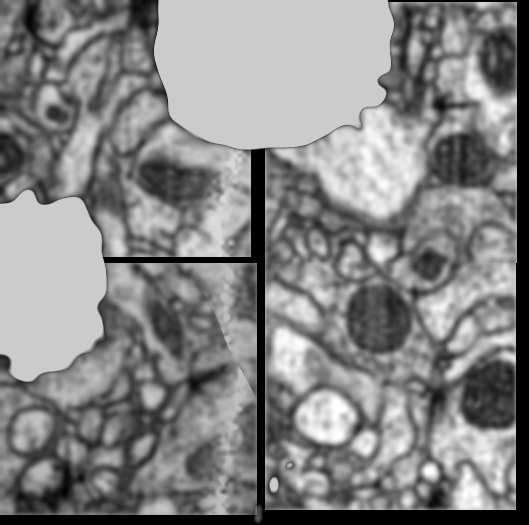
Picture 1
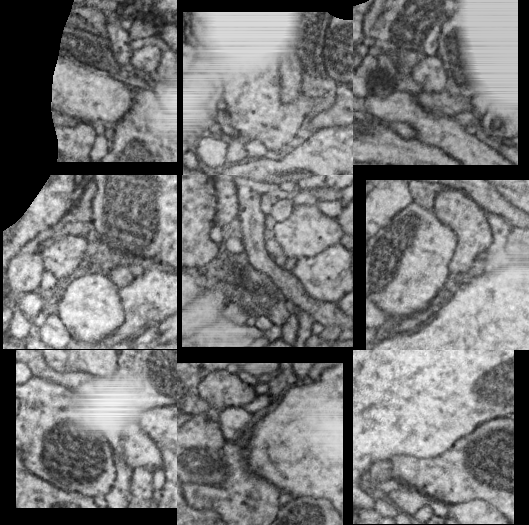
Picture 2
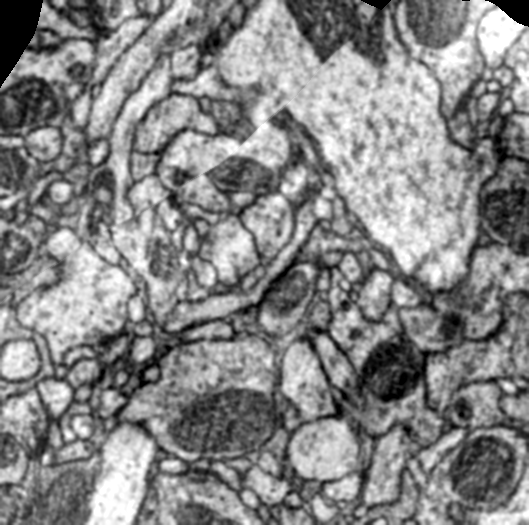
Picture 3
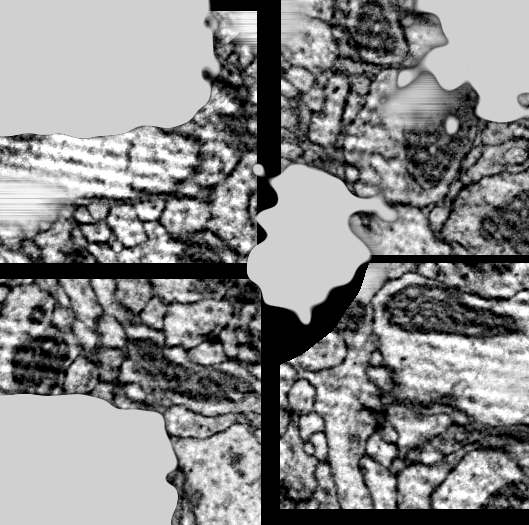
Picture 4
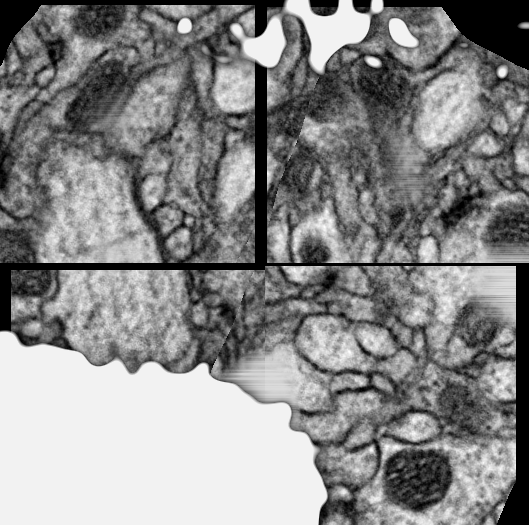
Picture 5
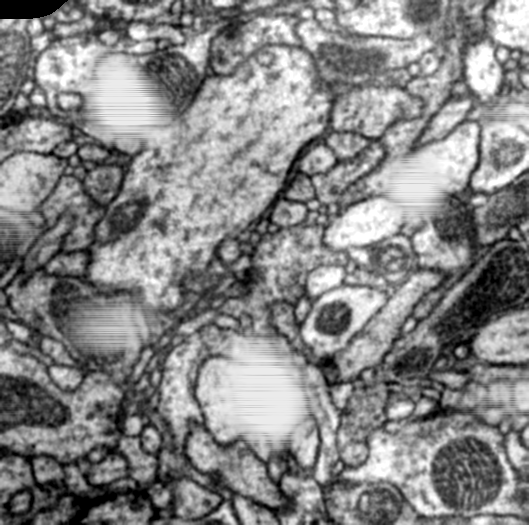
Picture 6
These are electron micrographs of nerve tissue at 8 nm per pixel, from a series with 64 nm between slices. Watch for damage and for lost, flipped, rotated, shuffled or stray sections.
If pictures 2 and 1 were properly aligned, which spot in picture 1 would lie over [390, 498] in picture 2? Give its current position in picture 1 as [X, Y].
[419, 72]

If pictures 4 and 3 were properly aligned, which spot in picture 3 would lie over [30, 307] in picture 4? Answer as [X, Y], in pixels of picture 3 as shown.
[73, 61]

